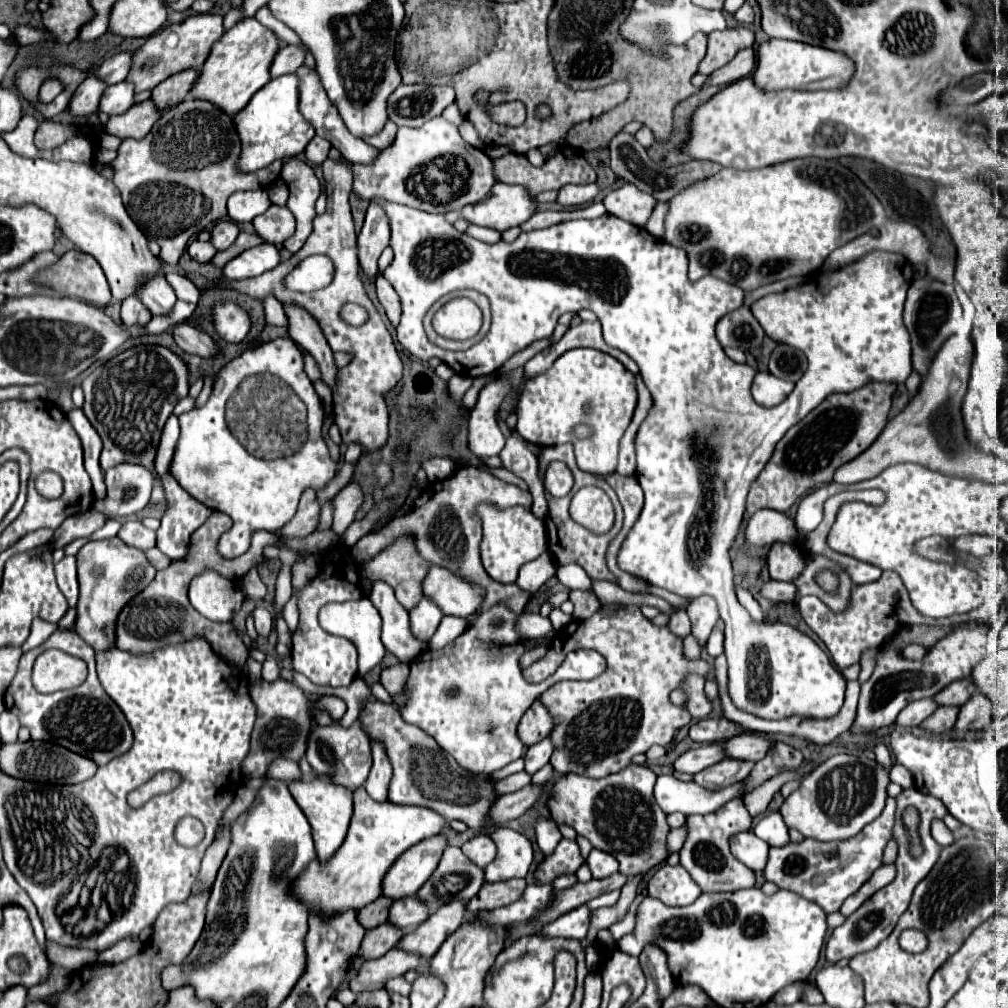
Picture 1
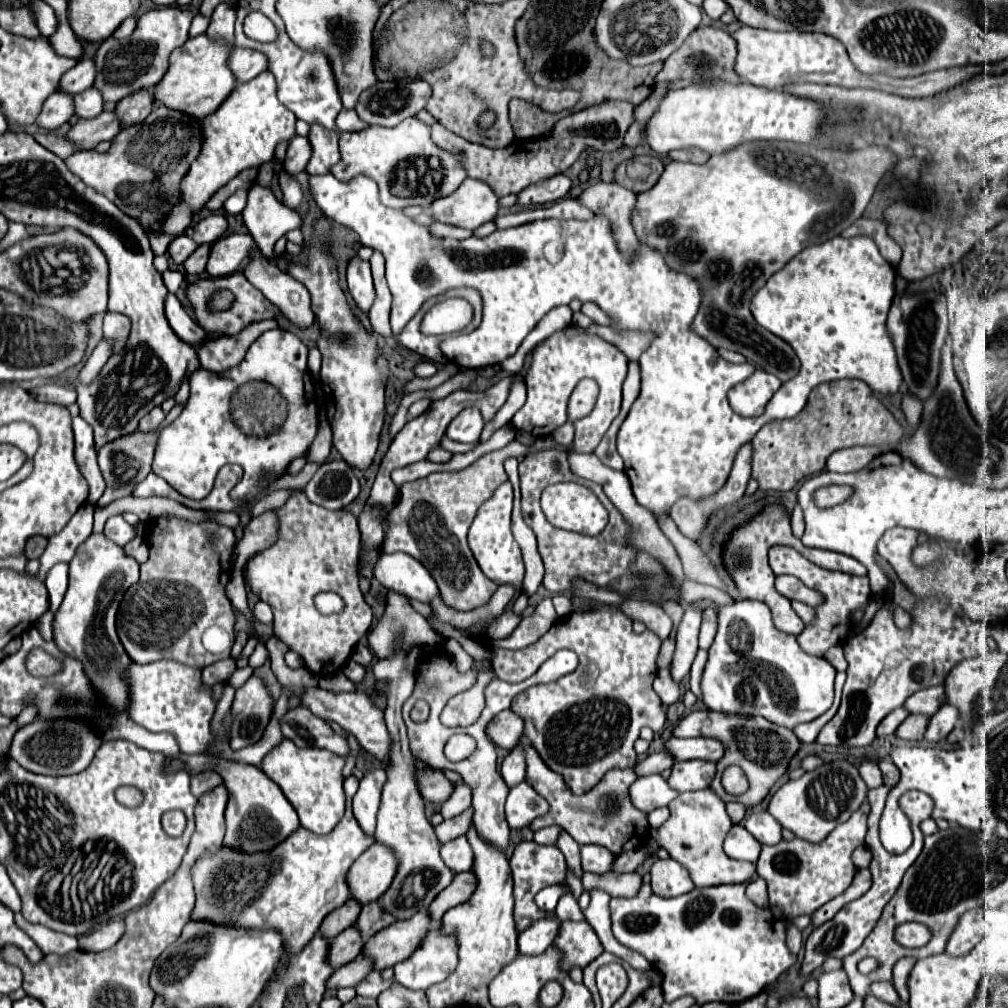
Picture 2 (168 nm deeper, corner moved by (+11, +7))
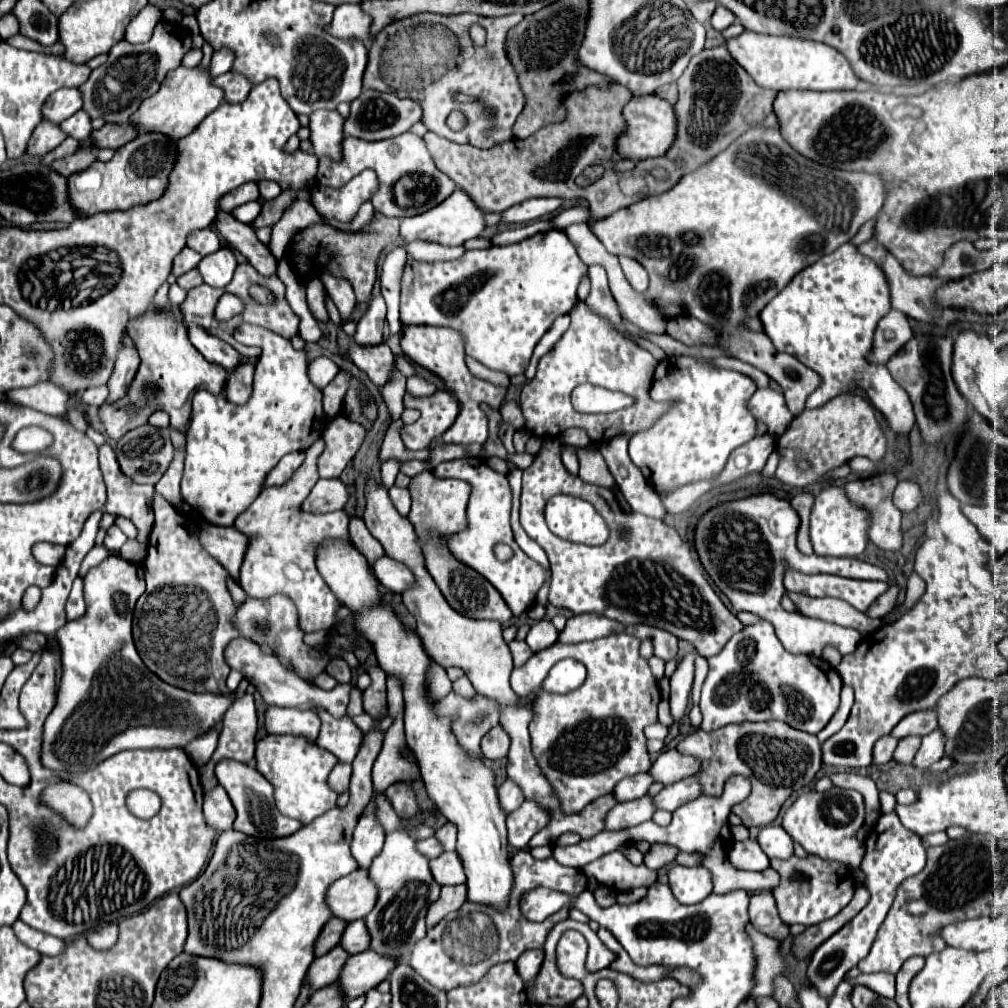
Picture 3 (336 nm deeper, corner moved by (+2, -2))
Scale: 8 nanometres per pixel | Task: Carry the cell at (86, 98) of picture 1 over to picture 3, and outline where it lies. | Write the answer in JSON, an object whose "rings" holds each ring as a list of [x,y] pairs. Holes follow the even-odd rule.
{"rings":[[[40,122],[36,126],[36,132],[32,132],[32,140],[28,142],[28,156],[44,156],[50,150],[54,150],[66,134],[52,122]]]}

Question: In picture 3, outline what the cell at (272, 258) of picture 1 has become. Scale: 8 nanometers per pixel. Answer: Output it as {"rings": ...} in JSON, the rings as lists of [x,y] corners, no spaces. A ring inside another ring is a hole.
{"rings":[[[220,248],[214,254],[208,254],[196,266],[204,284],[212,288],[226,288],[236,270],[236,258],[230,248]]]}

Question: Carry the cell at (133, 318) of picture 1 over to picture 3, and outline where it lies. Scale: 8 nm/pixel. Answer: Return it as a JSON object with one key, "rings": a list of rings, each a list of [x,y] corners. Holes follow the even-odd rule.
{"rings":[[[124,346],[116,358],[116,366],[112,372],[112,378],[108,382],[108,400],[106,404],[114,404],[128,392],[128,384],[132,384],[132,376],[136,376],[136,368],[140,364],[138,352],[132,346]]]}

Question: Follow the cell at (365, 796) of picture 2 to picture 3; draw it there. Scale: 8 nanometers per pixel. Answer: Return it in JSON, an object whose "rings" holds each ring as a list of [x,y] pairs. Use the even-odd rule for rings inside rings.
{"rings":[[[376,814],[360,816],[350,844],[350,852],[358,868],[368,868],[374,856],[380,854],[382,844],[384,844],[384,830],[376,822]]]}

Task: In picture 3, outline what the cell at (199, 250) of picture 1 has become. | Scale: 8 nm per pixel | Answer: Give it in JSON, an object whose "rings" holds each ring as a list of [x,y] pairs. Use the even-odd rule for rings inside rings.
{"rings":[[[182,248],[180,254],[176,256],[174,264],[172,264],[172,274],[178,278],[178,276],[182,276],[184,272],[196,268],[196,264],[198,264],[200,260],[202,260],[202,256],[200,256],[198,252],[194,252],[192,248]]]}

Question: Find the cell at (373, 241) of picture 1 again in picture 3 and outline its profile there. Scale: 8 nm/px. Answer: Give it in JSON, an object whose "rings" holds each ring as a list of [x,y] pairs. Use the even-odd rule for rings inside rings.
{"rings":[[[378,296],[368,304],[366,314],[358,322],[358,330],[352,336],[354,342],[356,344],[380,344],[384,340],[384,334],[382,334],[384,320],[386,320],[386,304],[382,296]]]}

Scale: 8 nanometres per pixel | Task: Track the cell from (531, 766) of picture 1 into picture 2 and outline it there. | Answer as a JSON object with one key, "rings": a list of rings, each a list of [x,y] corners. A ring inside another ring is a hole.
{"rings":[[[517,745],[505,759],[501,765],[501,777],[505,779],[505,783],[509,787],[517,785],[519,781],[525,779],[525,755],[523,755],[523,745]]]}

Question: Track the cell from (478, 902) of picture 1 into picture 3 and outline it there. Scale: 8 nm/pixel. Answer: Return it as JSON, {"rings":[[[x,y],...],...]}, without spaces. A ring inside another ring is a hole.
{"rings":[[[464,884],[442,886],[440,888],[440,900],[436,900],[436,904],[432,904],[432,908],[428,908],[428,914],[426,914],[428,928],[432,928],[440,920],[448,918],[450,914],[458,912],[464,900],[466,900],[466,886]]]}

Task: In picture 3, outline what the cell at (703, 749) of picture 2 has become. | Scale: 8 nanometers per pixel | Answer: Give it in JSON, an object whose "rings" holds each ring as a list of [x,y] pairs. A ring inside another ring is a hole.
{"rings":[[[664,750],[656,762],[652,762],[648,774],[654,778],[654,782],[660,782],[664,786],[684,780],[698,772],[700,762],[692,756],[684,756],[678,750]]]}

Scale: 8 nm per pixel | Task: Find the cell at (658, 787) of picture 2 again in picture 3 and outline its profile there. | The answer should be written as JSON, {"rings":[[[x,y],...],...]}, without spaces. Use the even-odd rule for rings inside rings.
{"rings":[[[642,796],[632,802],[616,804],[616,808],[612,808],[612,812],[608,812],[608,816],[606,816],[604,830],[624,830],[630,826],[638,826],[638,824],[650,820],[654,810],[656,808],[654,808],[650,796]]]}

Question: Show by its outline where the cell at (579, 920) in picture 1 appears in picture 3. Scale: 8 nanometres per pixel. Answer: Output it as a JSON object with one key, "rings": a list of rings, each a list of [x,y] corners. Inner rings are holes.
{"rings":[[[536,948],[536,950],[526,950],[514,964],[516,964],[516,972],[520,972],[520,978],[524,982],[532,980],[532,976],[538,974],[540,966],[542,966],[542,960],[544,960],[544,952],[542,948]]]}

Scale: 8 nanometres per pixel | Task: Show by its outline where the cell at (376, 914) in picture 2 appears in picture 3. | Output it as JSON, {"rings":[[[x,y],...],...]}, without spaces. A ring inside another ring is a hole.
{"rings":[[[356,920],[350,922],[348,928],[344,928],[344,936],[340,938],[340,946],[348,952],[348,954],[358,954],[364,952],[370,944],[370,934],[364,926],[364,920]]]}

